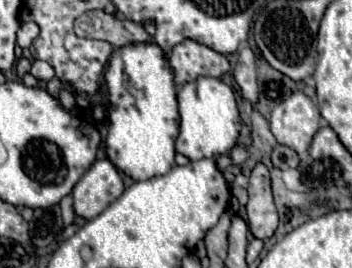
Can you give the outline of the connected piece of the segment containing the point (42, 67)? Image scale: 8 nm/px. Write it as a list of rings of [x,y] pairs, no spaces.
[[[34,60],[31,65],[30,73],[38,80],[49,81],[55,76],[55,71],[49,63],[42,60]]]

